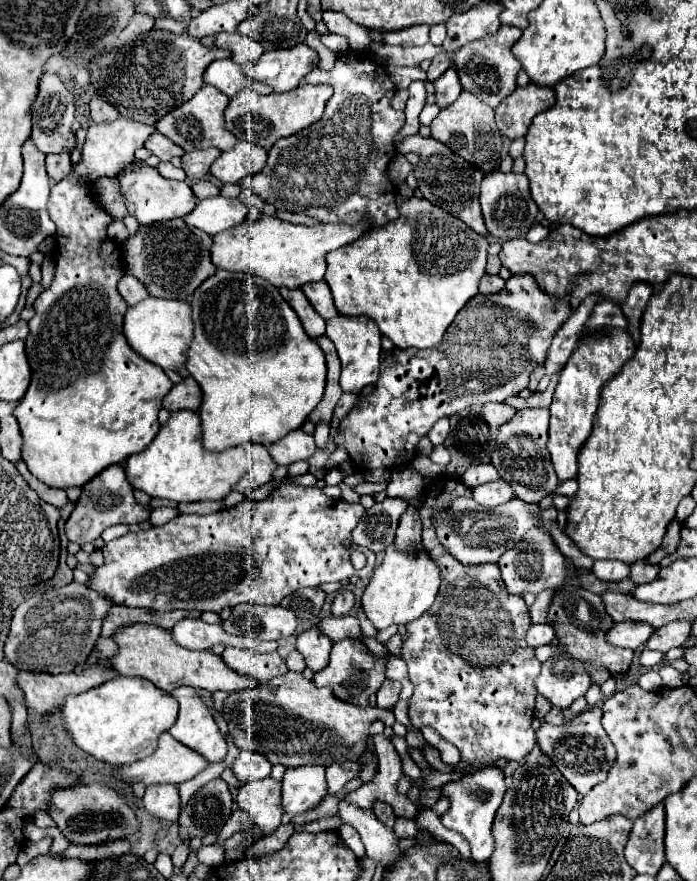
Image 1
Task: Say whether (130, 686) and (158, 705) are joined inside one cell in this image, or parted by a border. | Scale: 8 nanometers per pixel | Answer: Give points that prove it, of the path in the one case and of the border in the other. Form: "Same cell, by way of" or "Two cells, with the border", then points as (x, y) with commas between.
Same cell, by way of (158, 710)

